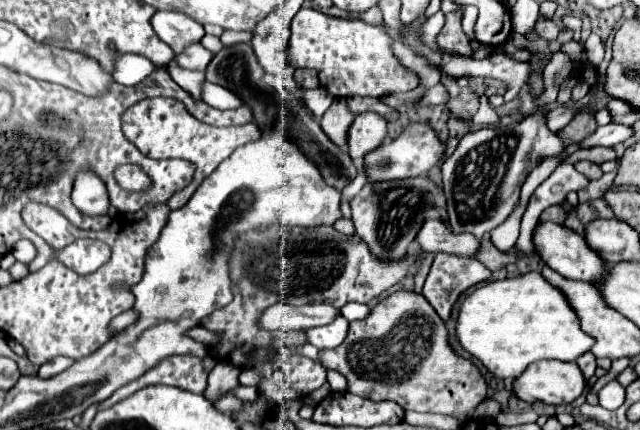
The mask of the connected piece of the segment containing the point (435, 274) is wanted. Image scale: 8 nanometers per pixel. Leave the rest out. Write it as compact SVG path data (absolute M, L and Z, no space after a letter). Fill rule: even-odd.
M436 254L422 296L432 304L442 320L450 318L452 304L458 296L480 282L490 278L490 270L476 258L464 258L454 254Z

